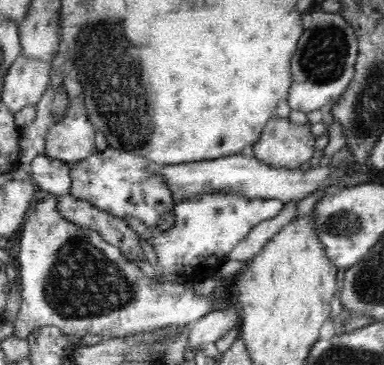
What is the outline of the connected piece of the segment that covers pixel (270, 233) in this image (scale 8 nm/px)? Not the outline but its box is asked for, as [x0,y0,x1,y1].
[227,202,299,266]

